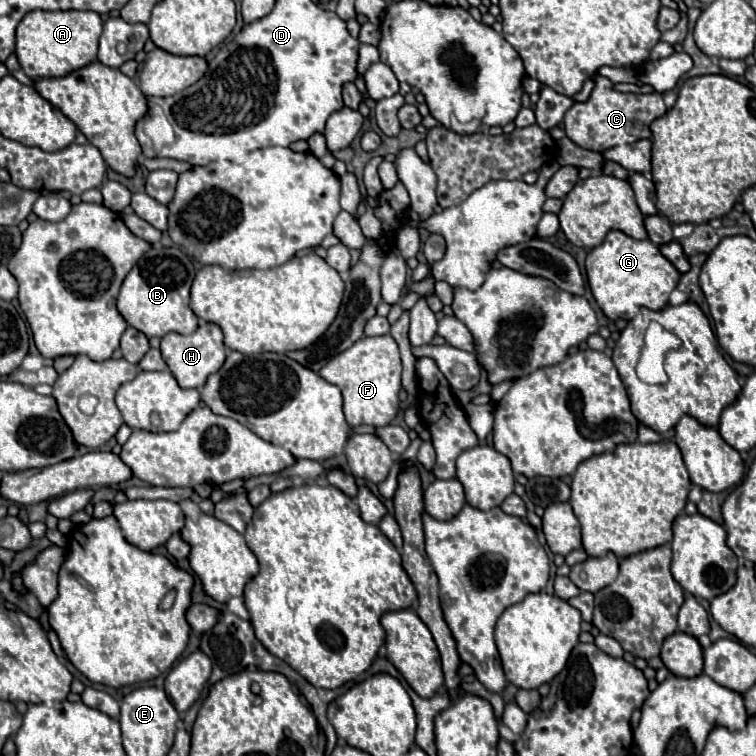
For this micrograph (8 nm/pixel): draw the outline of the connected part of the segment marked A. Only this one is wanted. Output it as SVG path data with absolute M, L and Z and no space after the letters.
M33 10L23 16L17 26L15 54L23 72L31 80L57 78L79 70L97 58L97 44L101 36L101 16L91 10Z

